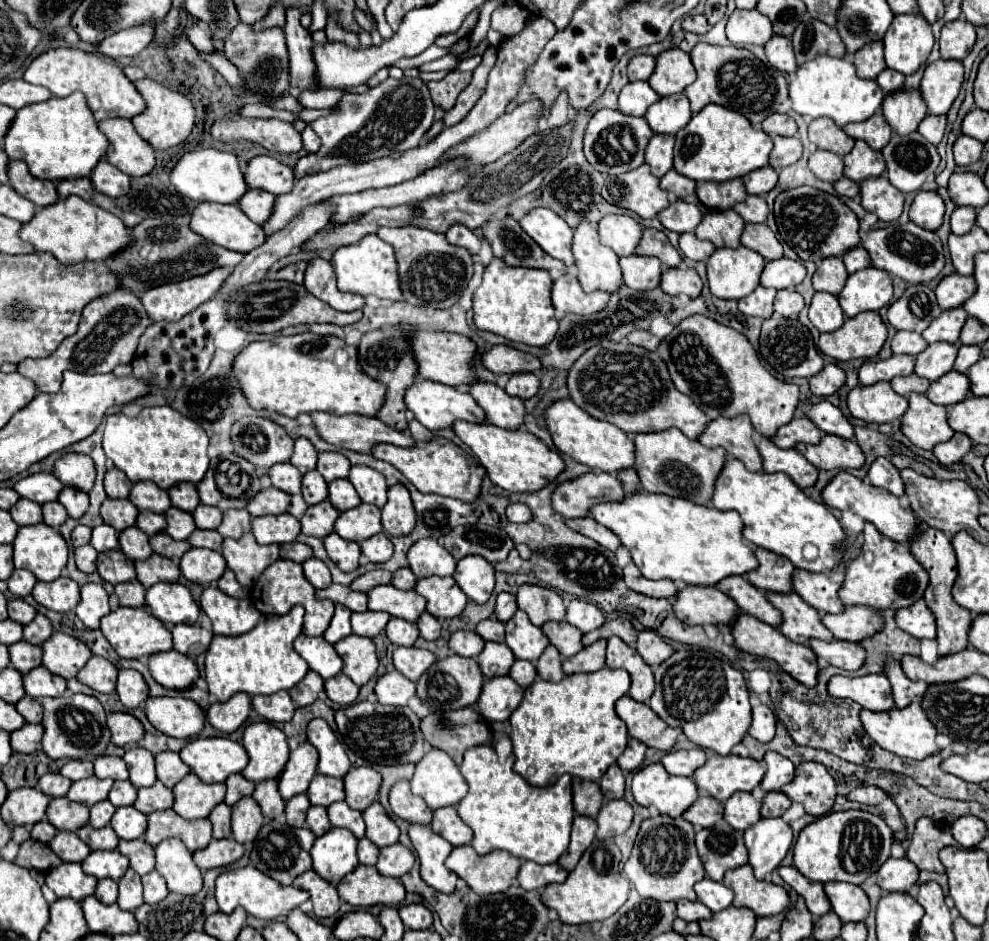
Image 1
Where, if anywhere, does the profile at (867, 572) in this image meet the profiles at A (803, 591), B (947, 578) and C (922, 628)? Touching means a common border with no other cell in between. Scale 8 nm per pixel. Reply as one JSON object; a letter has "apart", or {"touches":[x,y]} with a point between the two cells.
{"A":{"touches":[839,596]},"B":{"touches":[922,566]},"C":{"touches":[908,605]}}

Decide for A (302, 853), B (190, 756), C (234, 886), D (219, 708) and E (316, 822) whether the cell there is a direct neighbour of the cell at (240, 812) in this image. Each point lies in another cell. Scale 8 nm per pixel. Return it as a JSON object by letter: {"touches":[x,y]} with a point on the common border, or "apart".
{"A":{"touches":[257,832]},"B":"apart","C":"apart","D":"apart","E":"apart"}

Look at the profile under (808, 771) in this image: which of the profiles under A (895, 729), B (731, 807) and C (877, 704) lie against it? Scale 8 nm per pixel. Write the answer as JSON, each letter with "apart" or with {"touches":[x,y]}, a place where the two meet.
{"A":"apart","B":"apart","C":"apart"}

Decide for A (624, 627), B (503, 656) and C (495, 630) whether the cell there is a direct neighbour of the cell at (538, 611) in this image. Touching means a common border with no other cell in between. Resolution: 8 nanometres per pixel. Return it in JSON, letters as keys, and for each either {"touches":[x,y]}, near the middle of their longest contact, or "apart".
{"A":"apart","B":"apart","C":"apart"}

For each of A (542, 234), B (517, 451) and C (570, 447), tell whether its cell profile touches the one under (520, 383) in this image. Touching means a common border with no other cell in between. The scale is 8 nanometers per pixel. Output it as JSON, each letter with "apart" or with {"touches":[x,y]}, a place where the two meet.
{"A":"apart","B":"apart","C":"apart"}

